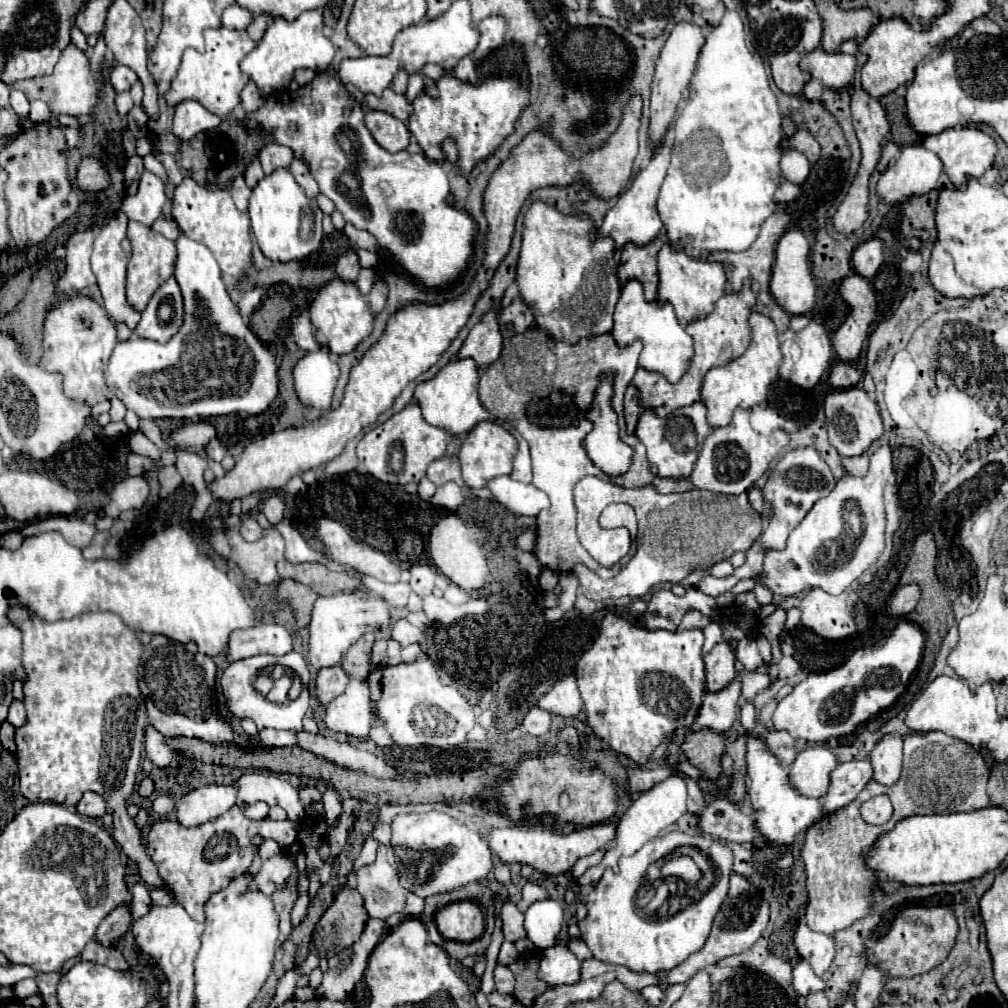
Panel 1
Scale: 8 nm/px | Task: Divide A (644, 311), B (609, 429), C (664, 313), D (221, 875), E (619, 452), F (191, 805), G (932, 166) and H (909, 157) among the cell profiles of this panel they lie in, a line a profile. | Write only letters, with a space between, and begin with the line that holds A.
A C
B E
D
F
G H

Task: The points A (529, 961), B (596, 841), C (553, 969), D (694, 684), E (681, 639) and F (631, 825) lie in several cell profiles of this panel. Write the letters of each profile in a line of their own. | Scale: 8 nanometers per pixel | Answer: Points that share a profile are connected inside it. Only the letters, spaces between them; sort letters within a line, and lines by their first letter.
A
B
C
D E
F

